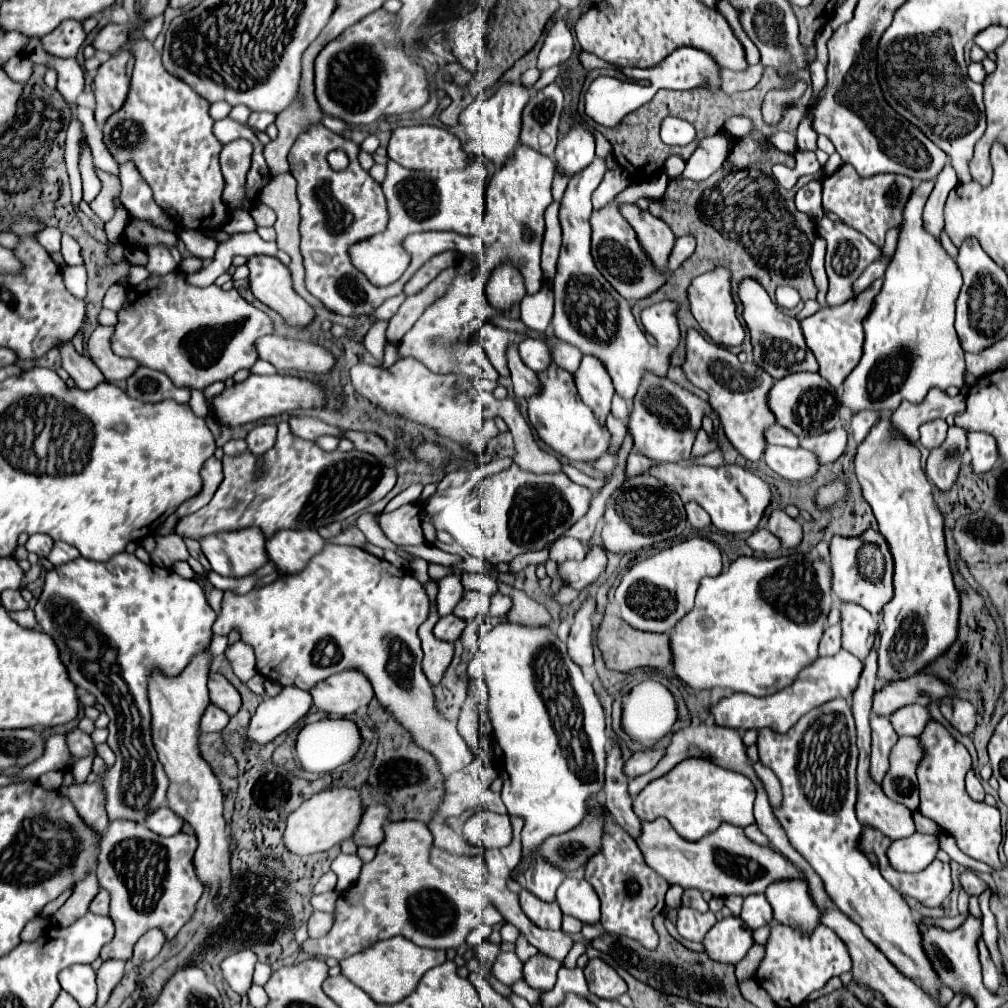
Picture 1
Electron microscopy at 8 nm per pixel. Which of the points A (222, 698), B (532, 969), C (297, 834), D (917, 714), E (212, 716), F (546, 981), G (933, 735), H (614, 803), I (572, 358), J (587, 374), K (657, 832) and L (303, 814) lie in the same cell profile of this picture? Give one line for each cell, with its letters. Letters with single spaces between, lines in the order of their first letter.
A
B F
C L
D
E
G
H
I
J
K

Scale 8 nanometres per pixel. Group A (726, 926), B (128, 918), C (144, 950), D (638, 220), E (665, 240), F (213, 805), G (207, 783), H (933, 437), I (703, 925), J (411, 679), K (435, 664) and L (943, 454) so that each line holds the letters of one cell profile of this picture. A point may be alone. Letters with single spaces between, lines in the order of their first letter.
A
B
C
D E
F G
H
I
J
K
L

